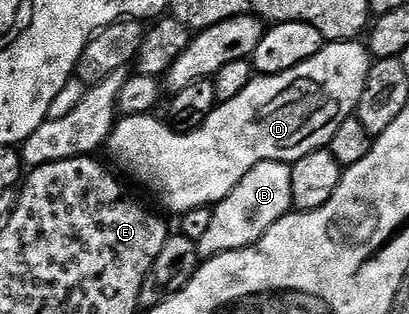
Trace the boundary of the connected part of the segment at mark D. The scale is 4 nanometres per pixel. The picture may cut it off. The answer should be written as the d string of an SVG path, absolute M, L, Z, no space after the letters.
M363 41L329 42L314 56L310 56L310 60L298 64L298 68L290 68L290 72L282 72L281 74L261 74L253 77L252 82L246 84L246 88L242 88L242 92L238 92L238 96L234 96L234 100L226 100L225 102L219 103L216 109L210 112L210 116L200 125L200 129L198 130L177 132L172 129L167 121L161 120L161 122L159 122L156 116L152 114L121 117L112 128L112 134L106 143L106 151L108 150L109 156L112 157L130 177L137 178L150 193L156 194L157 200L160 201L173 216L179 216L186 212L190 212L194 208L202 208L203 206L215 207L216 203L221 202L221 200L242 180L242 176L246 176L246 172L250 172L250 168L254 168L259 162L287 162L291 164L298 160L302 160L302 156L306 156L309 152L325 149L328 142L334 136L334 132L338 132L338 127L341 126L346 119L355 115L356 108L362 100L364 86L368 83L368 73L370 72L373 61L374 59L372 55L368 53L368 47Z

